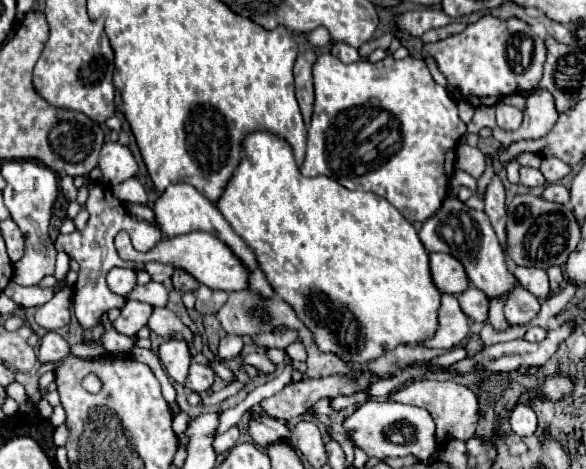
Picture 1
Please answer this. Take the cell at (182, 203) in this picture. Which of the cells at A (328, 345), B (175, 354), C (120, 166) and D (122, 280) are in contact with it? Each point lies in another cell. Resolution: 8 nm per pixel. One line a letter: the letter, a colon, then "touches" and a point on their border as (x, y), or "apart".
A: touches (246, 245)
B: apart
C: apart
D: apart

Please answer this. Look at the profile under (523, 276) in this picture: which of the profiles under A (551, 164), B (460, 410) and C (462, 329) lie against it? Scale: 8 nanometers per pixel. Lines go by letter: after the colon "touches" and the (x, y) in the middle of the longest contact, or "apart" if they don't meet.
A: apart
B: apart
C: apart

